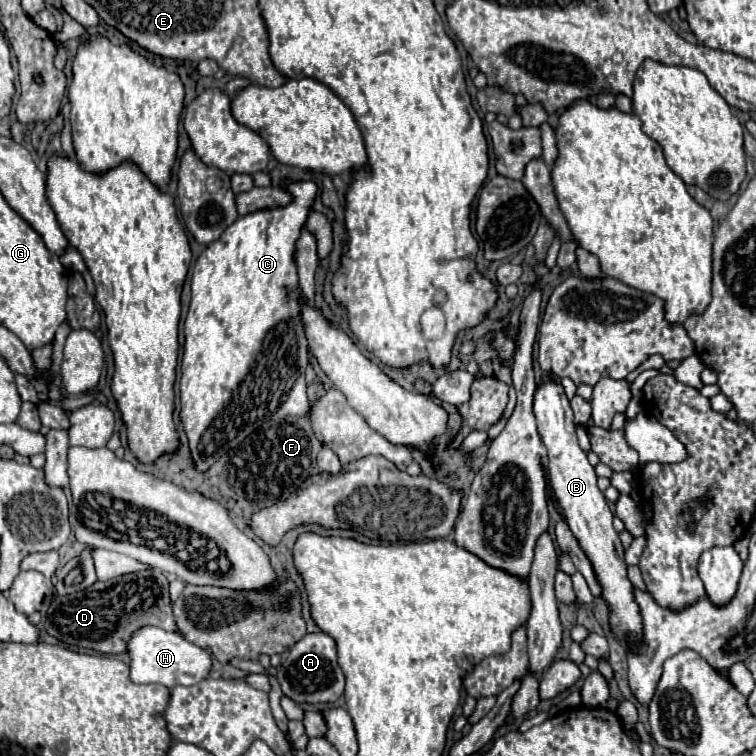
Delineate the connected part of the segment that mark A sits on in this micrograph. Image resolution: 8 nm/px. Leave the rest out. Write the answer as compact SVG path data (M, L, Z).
M305 634L285 656L277 670L277 680L287 698L309 704L333 704L345 690L345 674L337 662L337 644L325 634Z

